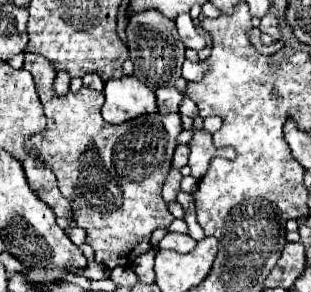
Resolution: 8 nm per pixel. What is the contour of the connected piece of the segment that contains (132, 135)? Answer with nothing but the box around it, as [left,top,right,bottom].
[24,54,182,272]

